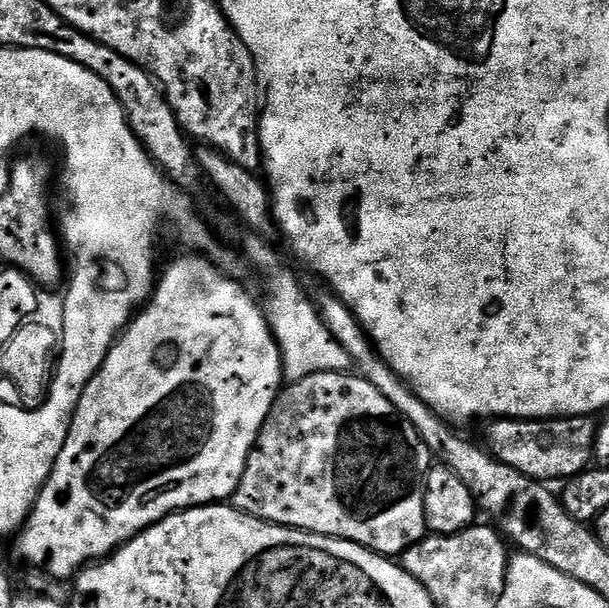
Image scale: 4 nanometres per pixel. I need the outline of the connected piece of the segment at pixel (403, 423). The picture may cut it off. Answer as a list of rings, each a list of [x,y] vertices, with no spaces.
[[[316,372],[302,380],[286,383],[277,394],[277,400],[271,406],[271,414],[263,422],[257,435],[255,446],[247,458],[247,466],[243,470],[243,478],[239,478],[239,486],[231,497],[232,507],[248,516],[265,520],[269,524],[282,524],[285,528],[297,528],[302,534],[314,536],[334,536],[337,540],[350,540],[364,548],[370,548],[380,556],[390,558],[400,557],[412,544],[418,544],[425,539],[427,529],[425,515],[423,514],[423,498],[425,497],[425,473],[431,467],[431,457],[423,438],[411,426],[402,412],[395,410],[371,382],[367,382],[356,374],[349,372]]]

